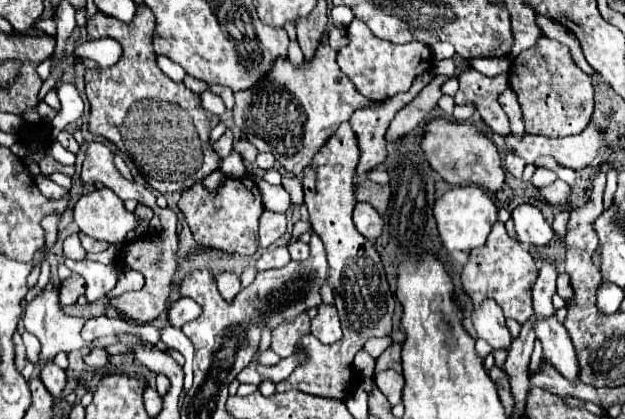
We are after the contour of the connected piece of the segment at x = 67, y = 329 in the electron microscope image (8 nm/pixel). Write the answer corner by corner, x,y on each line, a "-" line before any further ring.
40,290
24,308
24,316
22,316
22,322
24,322
24,328
28,332
32,332
40,344
42,344
42,354
40,354
40,364
36,366
36,370
42,368
42,364
46,364
48,360
52,360
60,350
80,350
80,348
105,348
114,347
116,345
117,339
114,337
109,337
109,339
94,340
94,342
86,342
82,338
82,326
86,322
86,318
72,318
68,314
62,312
62,308
58,306
58,292
54,290

